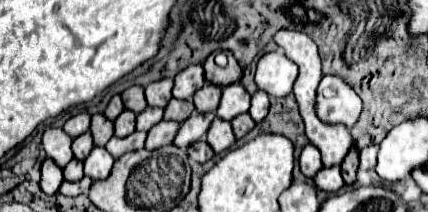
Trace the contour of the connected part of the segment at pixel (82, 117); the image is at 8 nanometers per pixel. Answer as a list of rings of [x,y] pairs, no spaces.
[[[80,112],[76,116],[72,116],[66,124],[64,124],[64,132],[70,136],[70,138],[78,138],[80,134],[88,132],[90,128],[90,114],[88,112]]]

